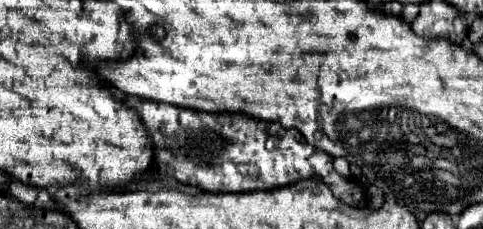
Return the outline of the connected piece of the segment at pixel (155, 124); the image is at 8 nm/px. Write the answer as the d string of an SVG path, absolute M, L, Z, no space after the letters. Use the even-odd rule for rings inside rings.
M130 96L126 102L138 110L140 118L152 132L154 158L156 158L156 166L158 166L160 174L174 176L182 184L198 186L198 188L204 188L210 192L252 192L252 190L272 190L272 188L280 188L280 186L292 184L302 178L320 176L324 180L324 184L332 190L332 194L336 198L340 198L342 202L346 202L348 206L362 208L366 204L366 192L364 190L352 192L354 186L352 186L350 178L344 178L334 170L334 166L332 166L334 158L330 154L326 154L324 150L310 146L296 128L284 128L276 122L260 122L260 120L248 118L244 114L218 114L216 116L216 114L204 114L202 110L184 110L184 108L168 106L162 102L142 102L140 98L130 98ZM274 134L282 136L282 144L272 152L264 152L266 138L274 136Z

